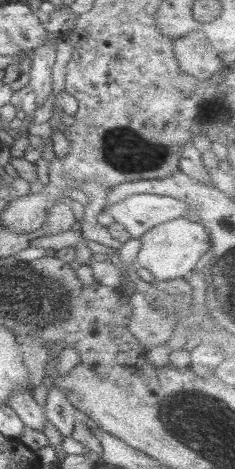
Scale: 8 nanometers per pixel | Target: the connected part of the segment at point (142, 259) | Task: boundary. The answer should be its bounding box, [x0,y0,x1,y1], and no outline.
[136,217,212,281]

